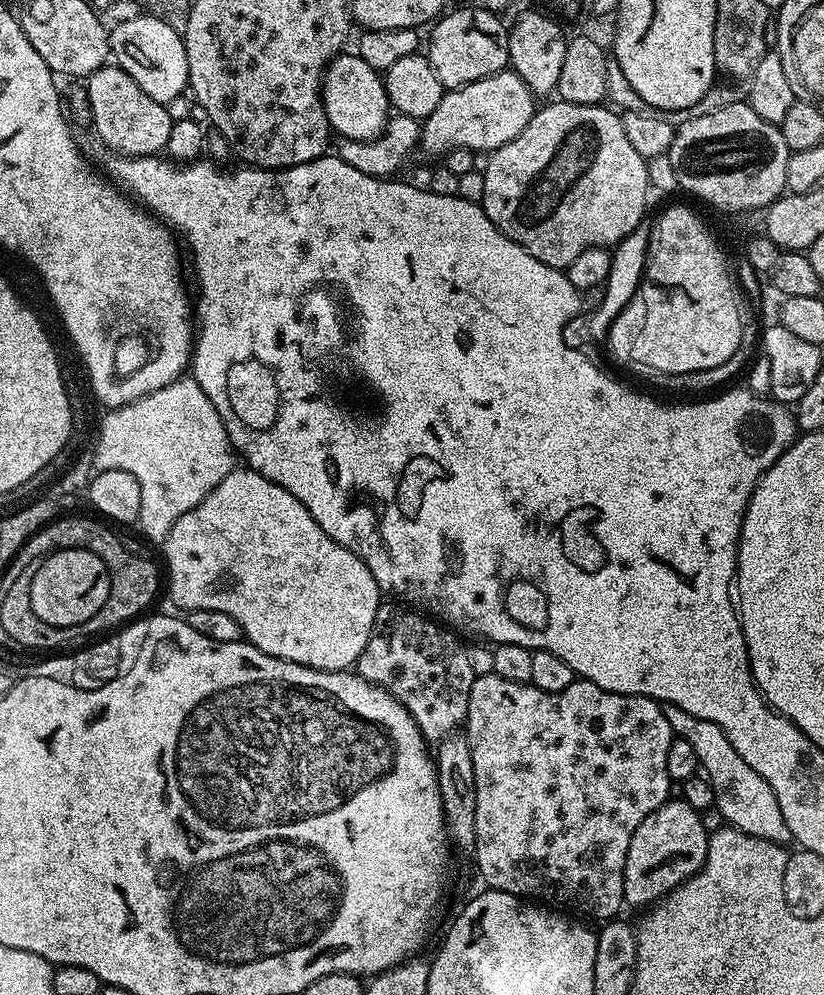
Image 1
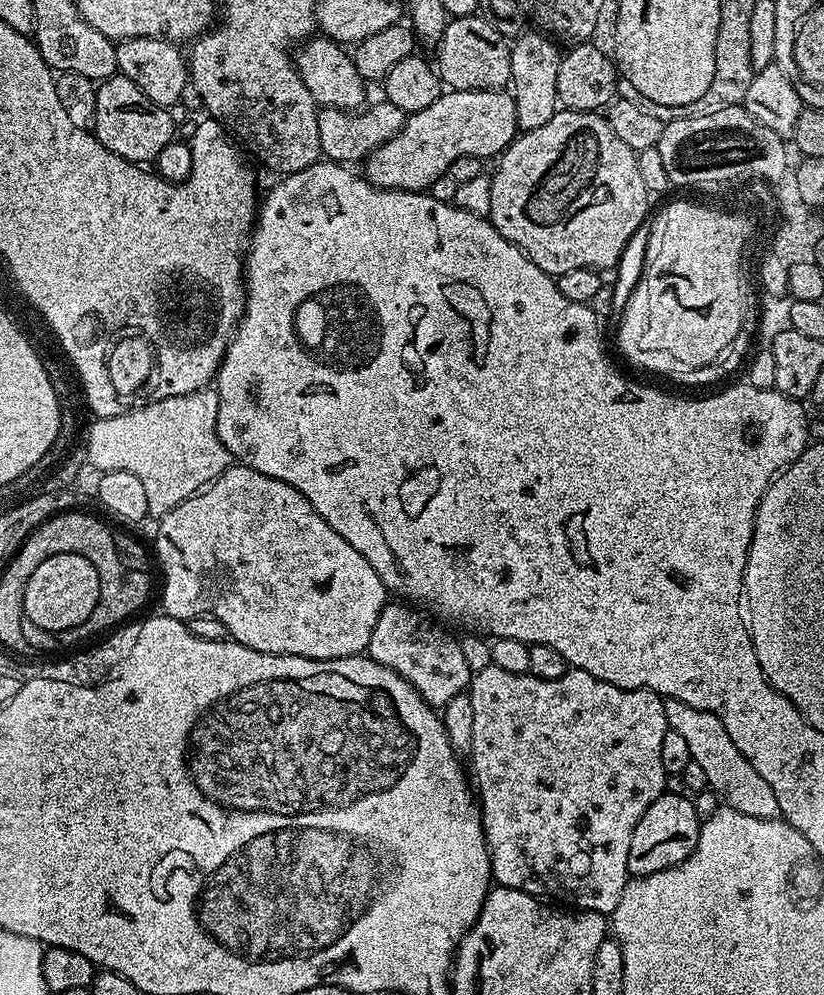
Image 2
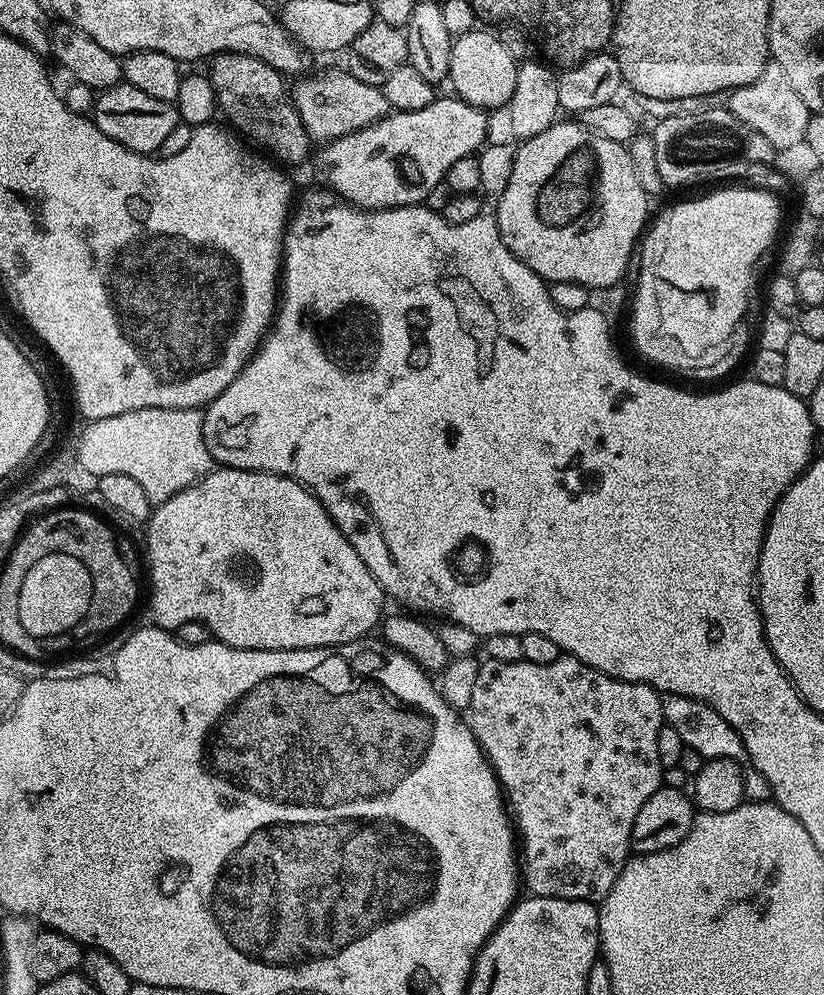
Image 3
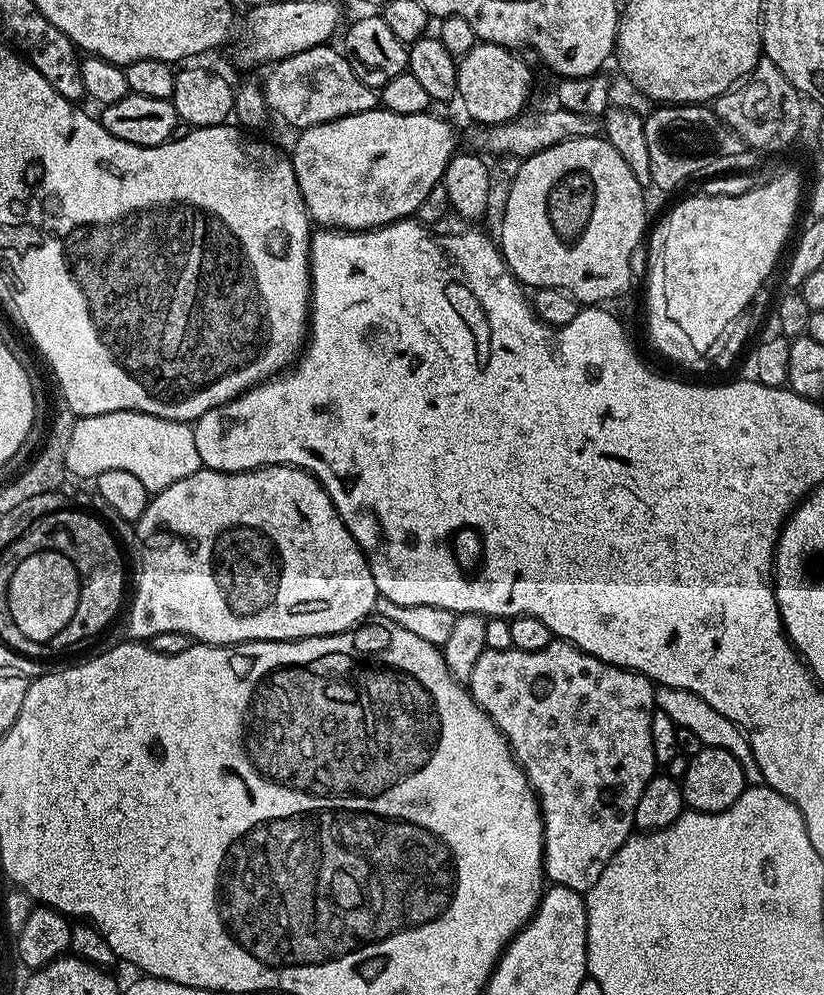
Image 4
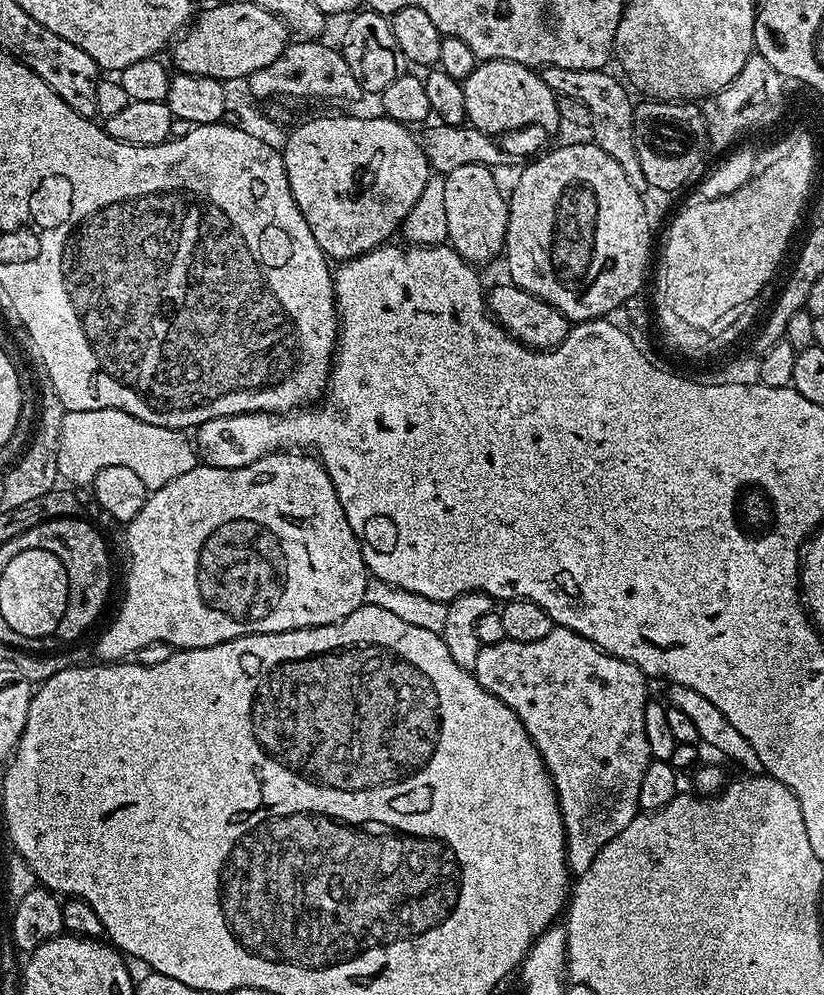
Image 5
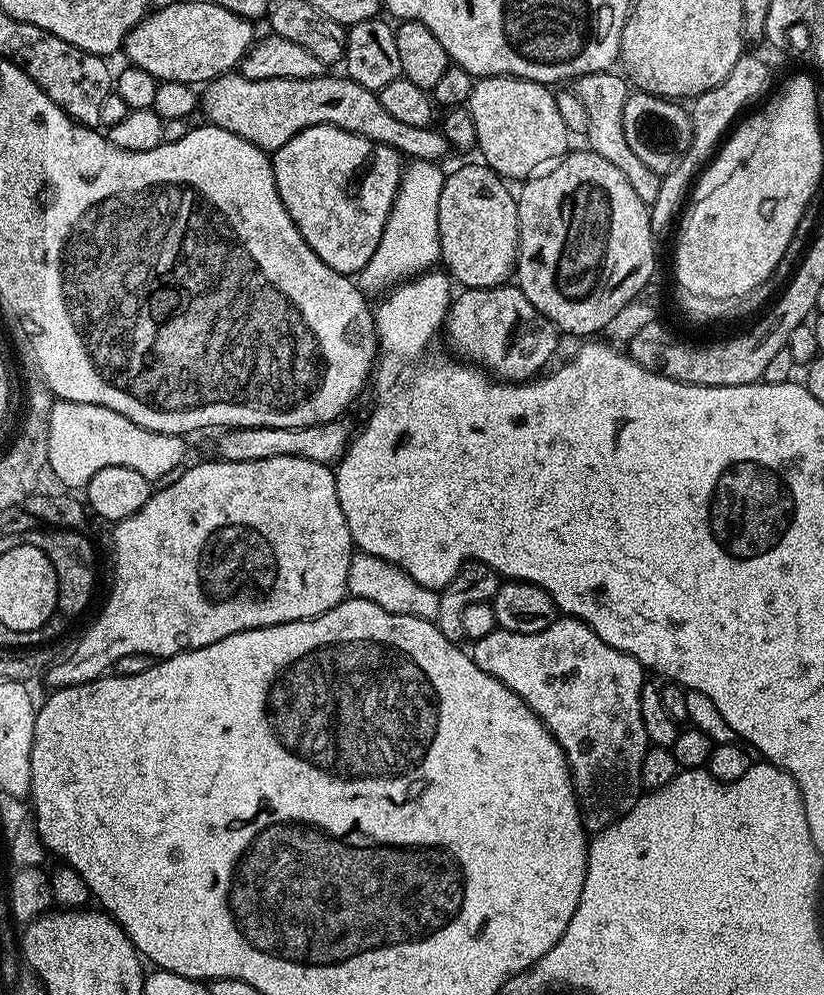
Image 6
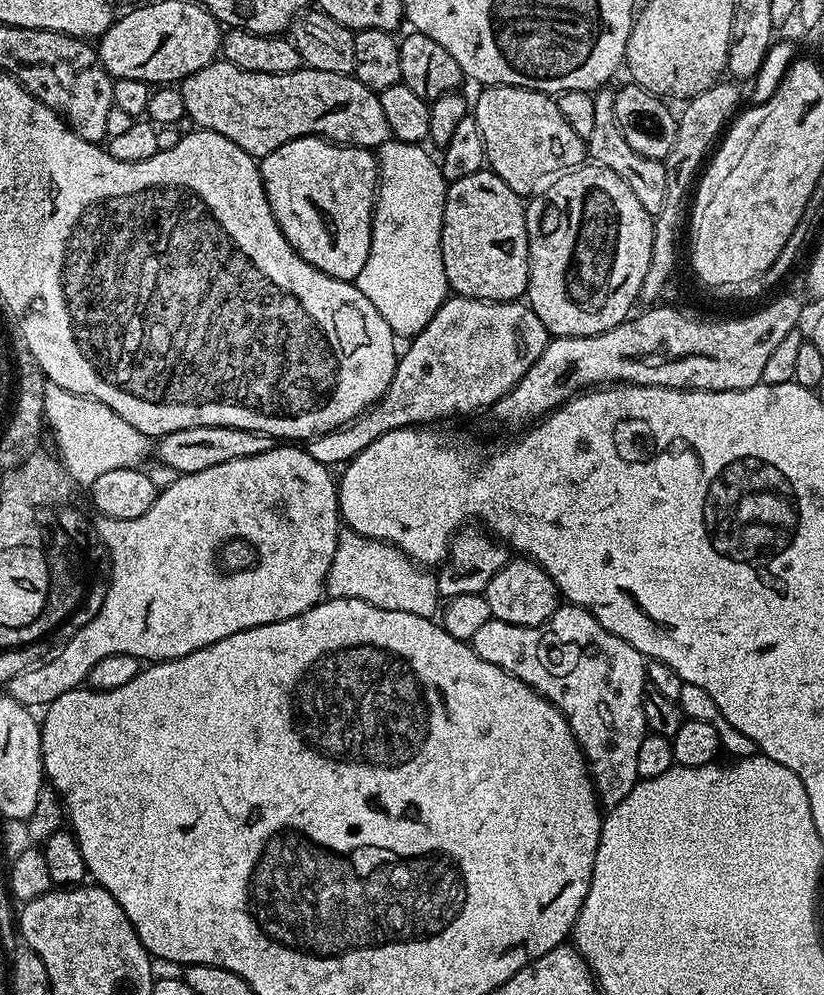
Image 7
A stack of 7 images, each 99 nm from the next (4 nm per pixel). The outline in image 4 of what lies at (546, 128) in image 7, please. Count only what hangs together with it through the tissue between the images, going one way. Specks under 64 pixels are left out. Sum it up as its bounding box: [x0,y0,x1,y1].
[456,42,533,126]

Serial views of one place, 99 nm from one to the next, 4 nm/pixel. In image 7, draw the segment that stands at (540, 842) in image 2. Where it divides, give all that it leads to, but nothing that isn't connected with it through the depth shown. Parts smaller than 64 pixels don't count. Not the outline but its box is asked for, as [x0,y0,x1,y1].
[470,602,646,809]

